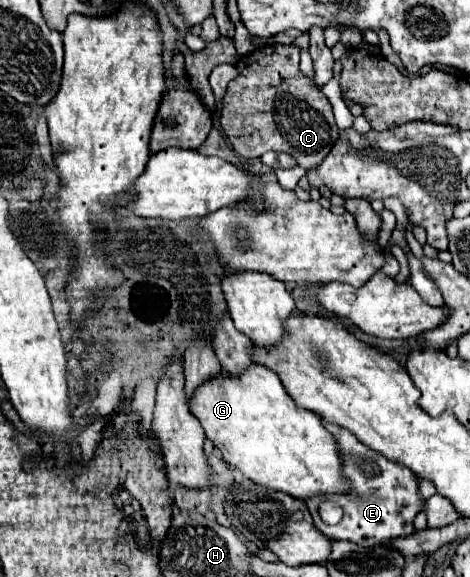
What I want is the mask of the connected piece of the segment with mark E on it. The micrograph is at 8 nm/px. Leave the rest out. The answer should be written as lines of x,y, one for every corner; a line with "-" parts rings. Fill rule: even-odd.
325,422
325,428
337,438
341,456
343,456
343,472
351,480
351,492
345,496
339,494
325,494
325,496
313,496
307,500
309,512
313,516
313,522
321,534
325,534
329,540
349,540
359,546
377,546
377,544
389,544
397,538
405,538
413,532
413,520
417,510
423,510
423,500
417,492
417,476
411,474
405,466
391,462
383,458
381,454
369,450
353,434
349,434
345,428
333,426
-
321,498
333,500
343,508
343,518
335,526
327,526
319,518
319,504

